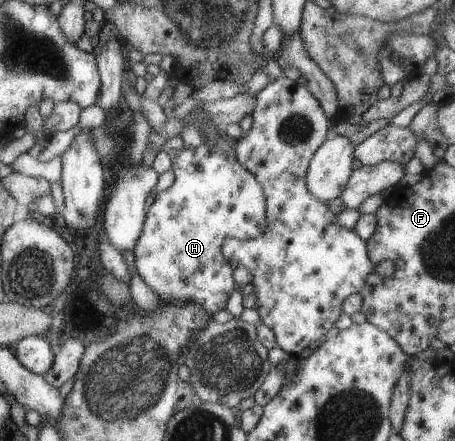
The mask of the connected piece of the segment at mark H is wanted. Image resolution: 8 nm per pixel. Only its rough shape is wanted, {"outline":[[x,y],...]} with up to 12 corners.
{"outline":[[207,141],[172,159],[134,249],[159,300],[211,315],[221,251],[267,227],[253,173]]}

